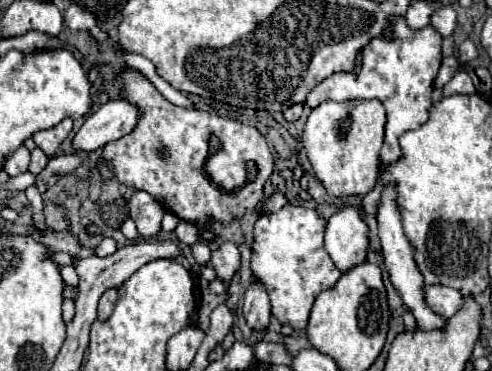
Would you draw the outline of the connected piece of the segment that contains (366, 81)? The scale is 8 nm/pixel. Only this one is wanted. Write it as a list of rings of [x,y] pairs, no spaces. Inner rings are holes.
[[[394,18],[394,32],[390,38],[374,38],[362,52],[362,66],[358,72],[338,72],[320,82],[308,96],[306,104],[316,108],[326,100],[344,102],[344,100],[380,100],[386,108],[388,122],[386,122],[386,138],[380,152],[382,162],[394,162],[402,156],[398,138],[404,130],[416,130],[428,120],[428,112],[432,106],[430,94],[434,78],[442,64],[442,36],[432,28],[426,26],[422,30],[408,28],[406,20]]]

